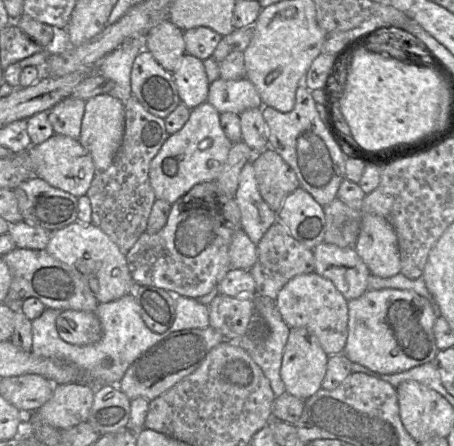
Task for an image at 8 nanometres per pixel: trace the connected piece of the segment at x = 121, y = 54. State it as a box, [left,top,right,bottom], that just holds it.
[97,37,146,103]

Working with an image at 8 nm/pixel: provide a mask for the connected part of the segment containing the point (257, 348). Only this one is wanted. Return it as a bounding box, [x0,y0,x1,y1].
[235,295,290,397]

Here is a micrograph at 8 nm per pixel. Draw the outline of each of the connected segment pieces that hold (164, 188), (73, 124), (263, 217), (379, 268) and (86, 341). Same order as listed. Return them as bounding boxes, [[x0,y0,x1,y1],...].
[[149,102,233,205],[47,96,86,140],[234,162,278,243],[354,213,401,278],[56,310,102,345]]

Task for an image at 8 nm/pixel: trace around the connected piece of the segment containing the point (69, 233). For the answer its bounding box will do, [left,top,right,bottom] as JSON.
[45,221,136,303]

